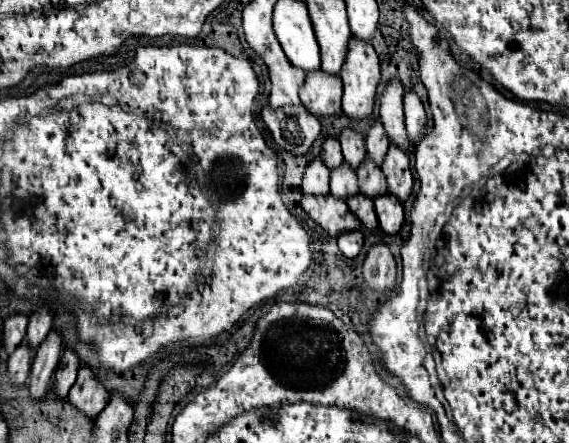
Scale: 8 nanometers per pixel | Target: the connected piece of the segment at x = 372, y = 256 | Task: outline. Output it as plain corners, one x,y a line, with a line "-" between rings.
375,243
363,263
363,275
367,285
371,285
377,291
387,291
389,285
395,283
397,265
395,259
385,243

